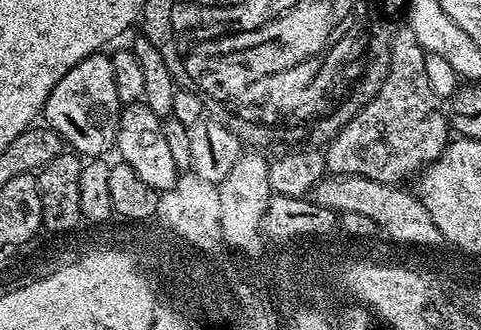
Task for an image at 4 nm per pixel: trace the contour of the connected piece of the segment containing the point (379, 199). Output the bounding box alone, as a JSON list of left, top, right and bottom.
[315,174,442,247]

